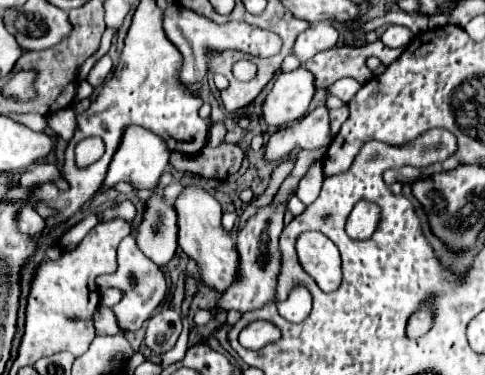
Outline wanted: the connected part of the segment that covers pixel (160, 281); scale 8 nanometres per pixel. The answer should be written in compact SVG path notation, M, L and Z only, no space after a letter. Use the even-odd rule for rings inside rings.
M128 235L120 247L118 247L118 269L114 275L102 275L100 279L96 279L96 285L100 289L120 289L124 295L122 295L122 301L118 305L112 307L114 315L116 315L116 321L120 323L120 331L122 333L134 333L142 327L142 323L146 319L150 319L150 315L154 313L154 309L162 303L164 295L166 295L166 273L162 267L158 267L154 261L150 261L144 253L138 251L136 243L134 243L134 237ZM130 275L134 275L136 279L136 285L130 285Z

